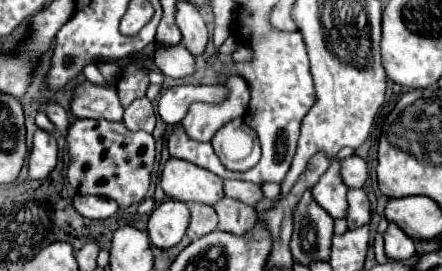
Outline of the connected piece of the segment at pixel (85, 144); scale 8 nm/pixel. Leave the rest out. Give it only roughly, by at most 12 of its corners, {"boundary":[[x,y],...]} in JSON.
{"boundary":[[78,118],[64,132],[78,194],[146,198],[154,136]]}

